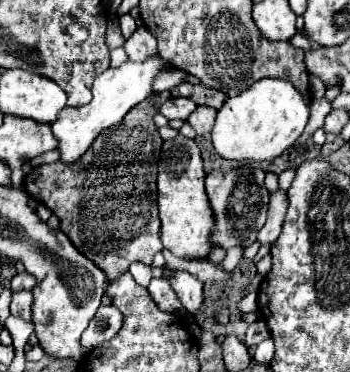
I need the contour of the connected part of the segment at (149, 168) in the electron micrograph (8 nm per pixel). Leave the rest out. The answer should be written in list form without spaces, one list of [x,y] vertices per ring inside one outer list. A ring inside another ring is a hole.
[[[179,84],[179,88],[151,94],[143,104],[127,112],[123,124],[101,132],[79,164],[43,164],[33,168],[23,180],[27,194],[59,218],[59,230],[67,234],[83,256],[105,272],[109,282],[127,272],[133,262],[151,264],[153,256],[163,250],[157,214],[157,162],[163,140],[153,124],[153,114],[163,102],[179,96],[191,98],[195,104],[213,106],[215,110],[225,102],[223,92],[203,84]]]

